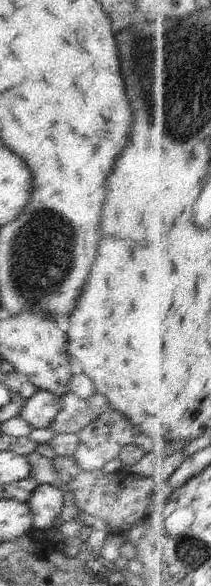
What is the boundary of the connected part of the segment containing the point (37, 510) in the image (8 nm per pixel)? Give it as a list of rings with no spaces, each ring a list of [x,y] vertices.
[[[49,483],[38,485],[28,498],[34,529],[43,531],[53,528],[52,521],[62,512],[64,493],[58,486]]]

